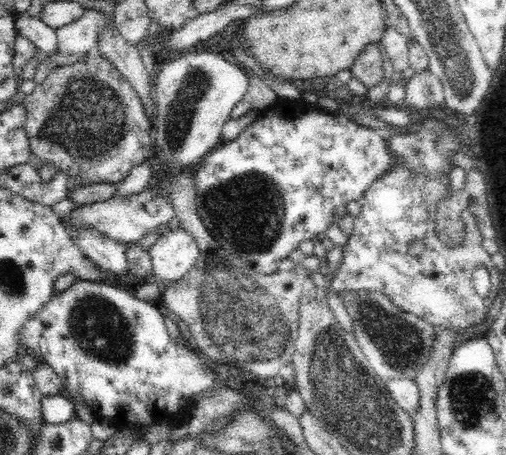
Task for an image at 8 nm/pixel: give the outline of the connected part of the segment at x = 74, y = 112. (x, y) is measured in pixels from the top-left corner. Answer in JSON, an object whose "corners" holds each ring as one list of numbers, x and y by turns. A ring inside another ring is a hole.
{"corners":[[96,54,89,55,84,62,74,62,71,65,60,65,51,68,43,80,43,83,35,86,32,93,27,94,22,103,27,110,27,120,25,132,27,132,27,138,29,138,29,146,31,146,31,157,36,160,41,160,43,165,52,163,57,171,69,172,73,176,77,176,79,180,83,180,83,183,119,183,123,181,129,172,140,163,145,160,149,160,153,157,153,145,152,145,152,132,153,125,149,122,147,116,145,116,145,110,138,96,138,93,134,90,134,87,129,83,129,80,125,79,125,76,121,75,121,72,103,56,97,56]]}

